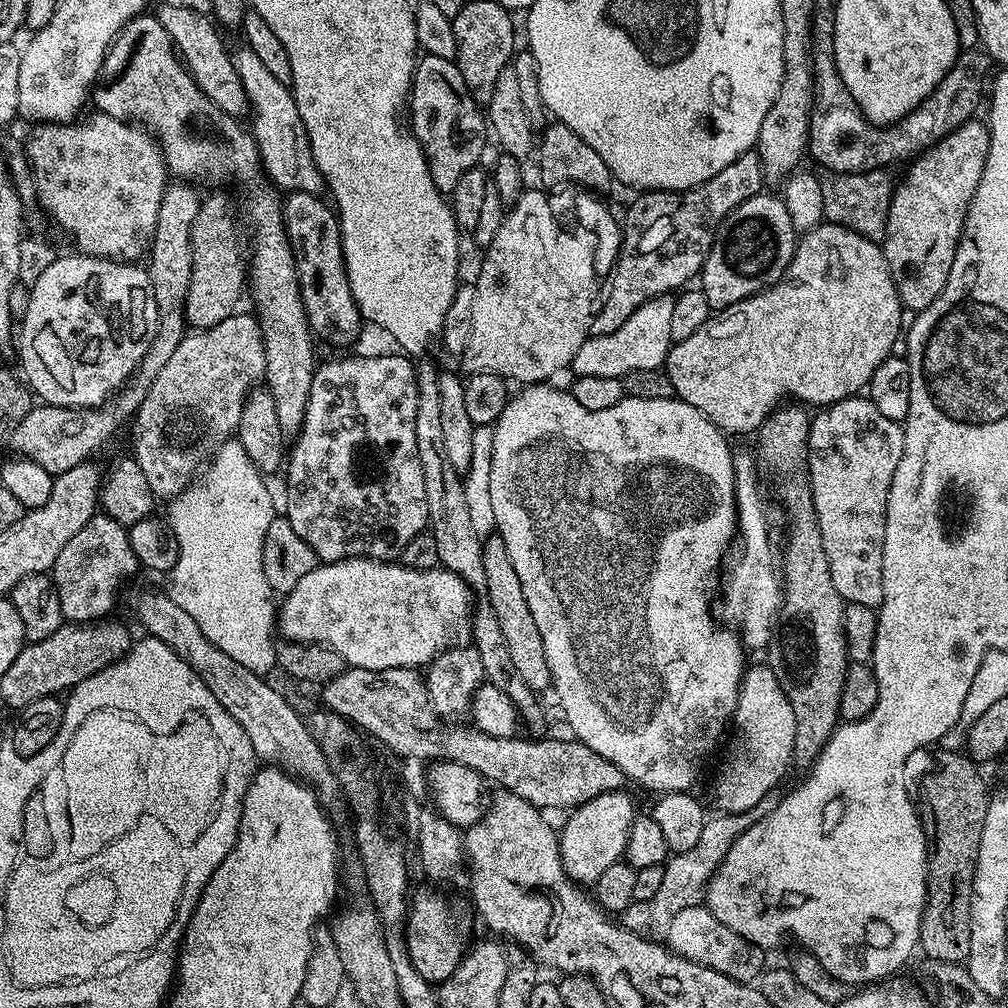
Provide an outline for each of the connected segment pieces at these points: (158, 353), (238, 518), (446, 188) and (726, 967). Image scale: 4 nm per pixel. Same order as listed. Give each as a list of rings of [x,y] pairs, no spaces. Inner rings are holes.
[[[172,182],[164,189],[162,202],[158,206],[158,222],[150,237],[146,271],[152,283],[154,306],[158,306],[158,326],[136,371],[137,377],[140,376],[144,384],[152,383],[181,344],[181,338],[186,334],[184,307],[186,306],[186,290],[189,289],[192,277],[190,230],[194,226],[194,218],[198,218],[202,199],[201,193],[196,193],[191,188],[192,186],[188,182]]]
[[[229,438],[220,445],[218,451],[211,457],[212,465],[203,473],[204,480],[197,479],[188,485],[183,492],[171,497],[168,508],[168,516],[166,515],[166,523],[176,535],[176,541],[180,547],[180,557],[178,562],[172,568],[170,575],[167,577],[168,588],[166,587],[166,595],[178,606],[182,606],[182,610],[186,610],[186,614],[190,614],[190,618],[194,618],[194,622],[198,622],[198,630],[202,630],[202,634],[206,634],[206,638],[210,638],[210,642],[214,642],[214,646],[218,646],[218,650],[222,650],[222,654],[226,654],[230,658],[234,658],[234,662],[238,662],[242,666],[246,666],[246,670],[250,670],[254,674],[267,677],[271,668],[277,667],[276,649],[277,645],[272,644],[272,632],[274,636],[274,604],[272,608],[272,599],[274,593],[272,588],[266,582],[266,570],[263,566],[262,550],[266,542],[266,530],[270,530],[270,522],[274,518],[272,512],[272,496],[268,493],[268,484],[265,473],[259,468],[255,468],[250,462],[250,458],[246,454],[246,450],[240,445],[239,439]]]
[[[421,55],[412,73],[410,93],[410,116],[416,120],[428,120],[424,129],[418,132],[418,139],[424,146],[424,157],[439,192],[450,194],[458,186],[466,170],[481,163],[486,136],[486,116],[481,105],[470,94],[455,60]]]
[[[707,906],[682,910],[682,914],[678,914],[678,918],[674,918],[674,922],[670,924],[666,944],[676,955],[721,972],[723,976],[729,976],[731,980],[736,980],[740,984],[759,981],[766,968],[765,953],[760,947],[734,934],[730,926],[722,926],[722,922],[718,922],[718,918],[710,914]]]

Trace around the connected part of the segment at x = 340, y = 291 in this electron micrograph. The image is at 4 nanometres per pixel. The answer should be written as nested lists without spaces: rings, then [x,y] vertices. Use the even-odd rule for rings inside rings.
[[[289,192],[286,199],[282,204],[284,229],[296,254],[296,277],[308,315],[308,327],[319,339],[321,336],[332,344],[348,344],[359,334],[362,317],[346,278],[337,213],[331,207],[328,209],[314,192]]]

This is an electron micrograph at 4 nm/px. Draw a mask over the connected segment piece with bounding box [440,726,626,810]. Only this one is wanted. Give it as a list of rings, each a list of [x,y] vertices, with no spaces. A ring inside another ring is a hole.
[[[474,726],[467,727],[452,728],[441,734],[443,755],[456,764],[474,770],[485,781],[493,780],[503,791],[518,794],[518,798],[530,802],[535,808],[571,810],[598,798],[600,794],[618,792],[625,787],[626,777],[618,766],[575,738],[498,738],[479,732]]]

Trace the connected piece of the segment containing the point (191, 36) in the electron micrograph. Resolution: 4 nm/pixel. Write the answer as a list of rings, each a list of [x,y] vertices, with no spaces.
[[[164,4],[160,12],[158,11],[158,19],[170,34],[181,59],[188,65],[189,74],[203,90],[204,96],[221,108],[225,116],[247,117],[250,112],[248,91],[238,78],[238,70],[234,66],[229,49],[224,49],[224,40],[220,37],[221,29],[207,15],[205,16],[192,8],[183,8],[180,4]]]

